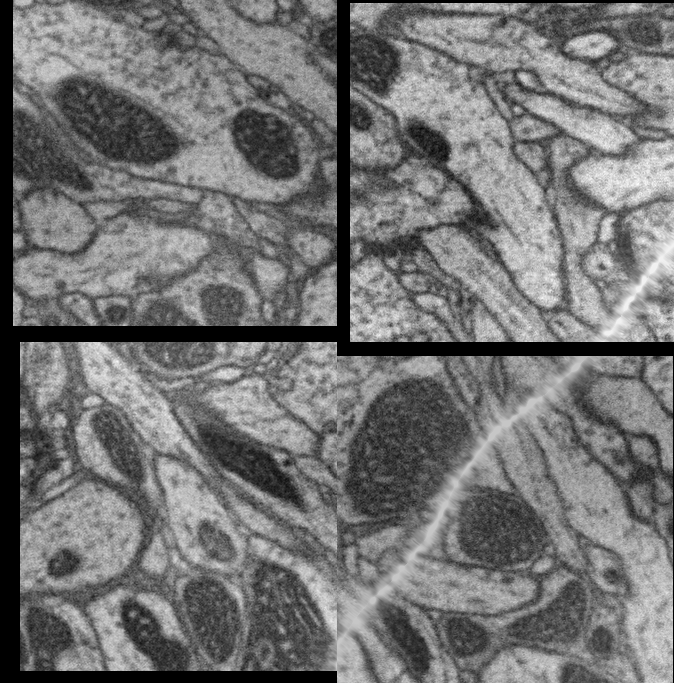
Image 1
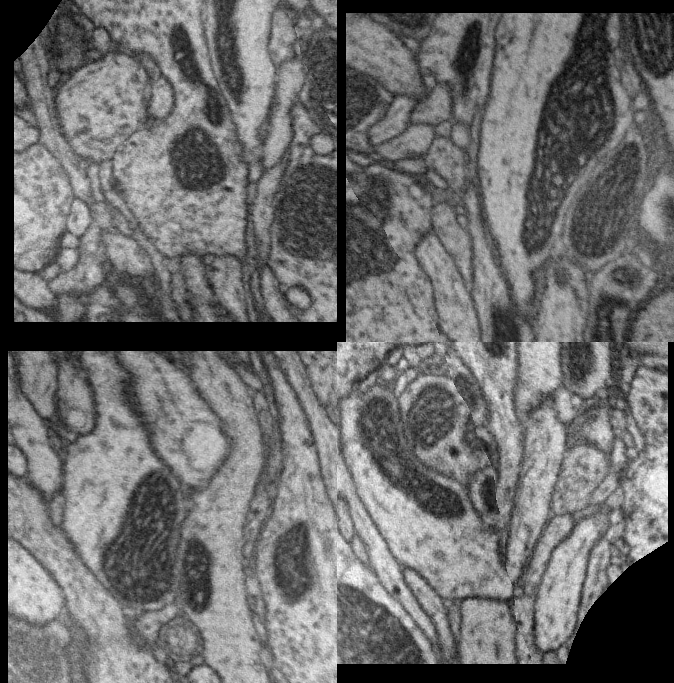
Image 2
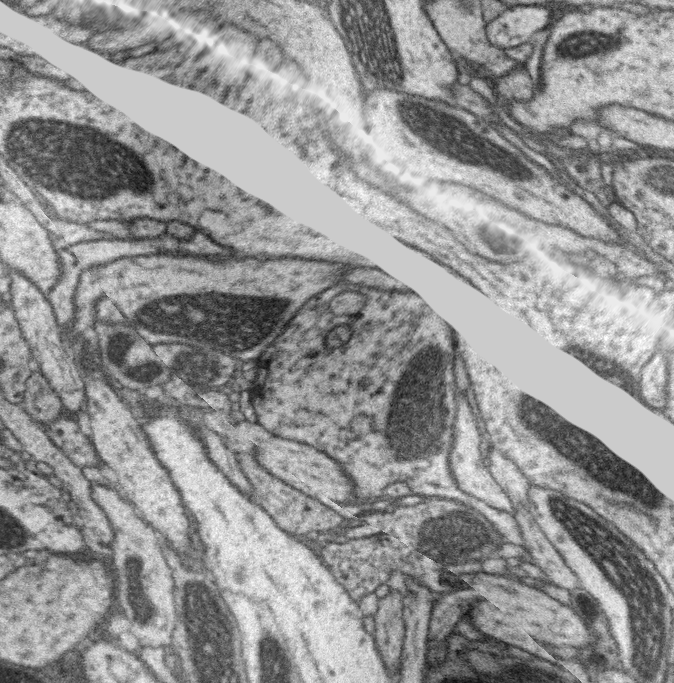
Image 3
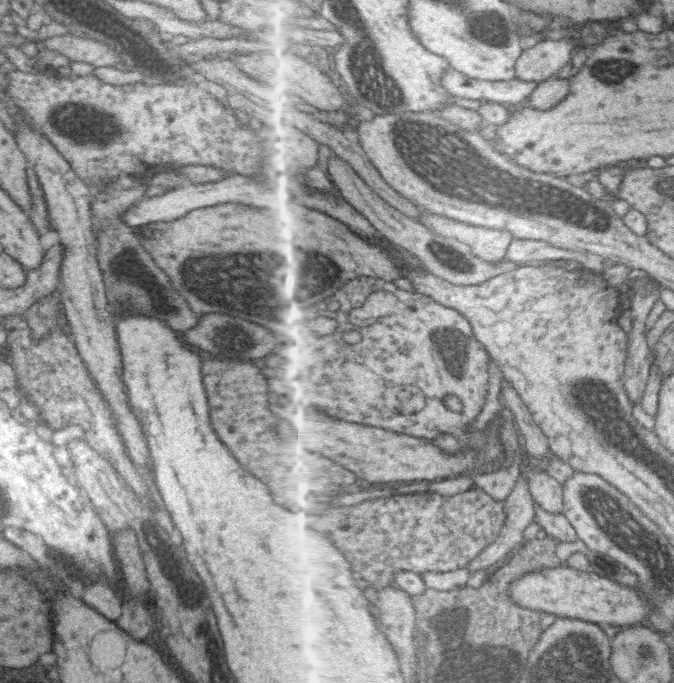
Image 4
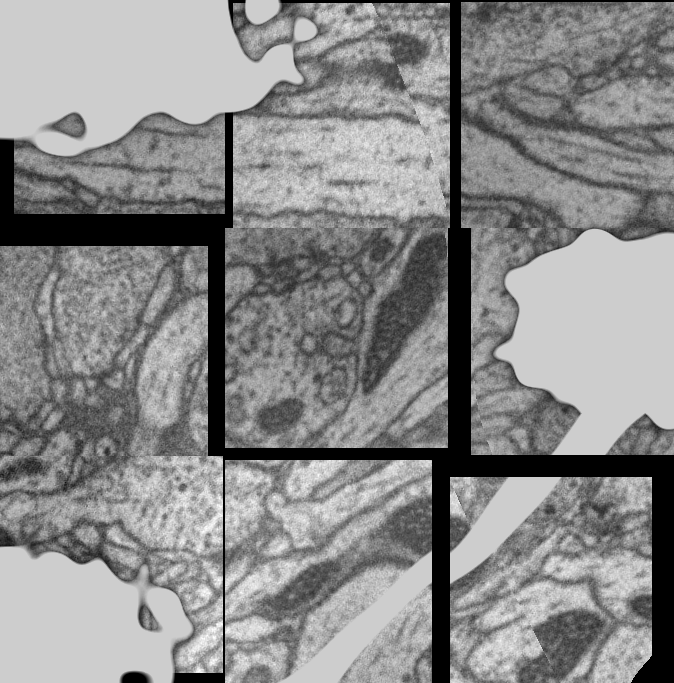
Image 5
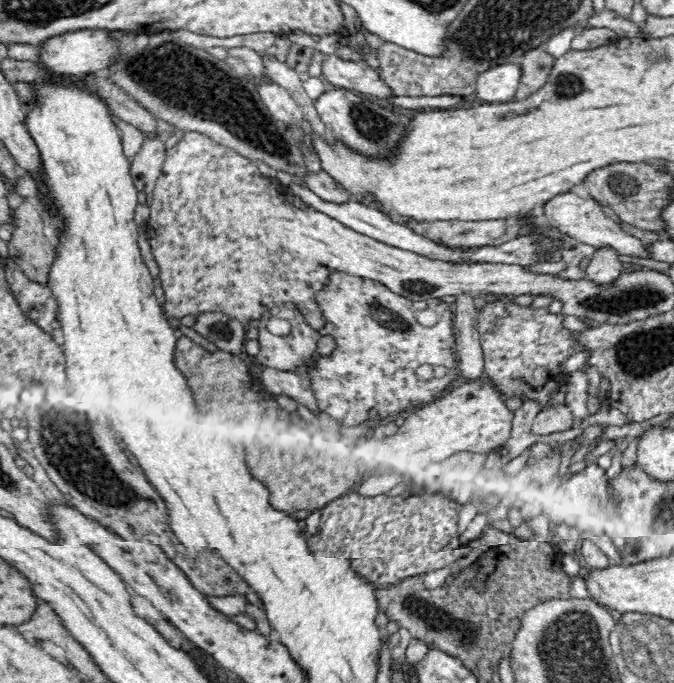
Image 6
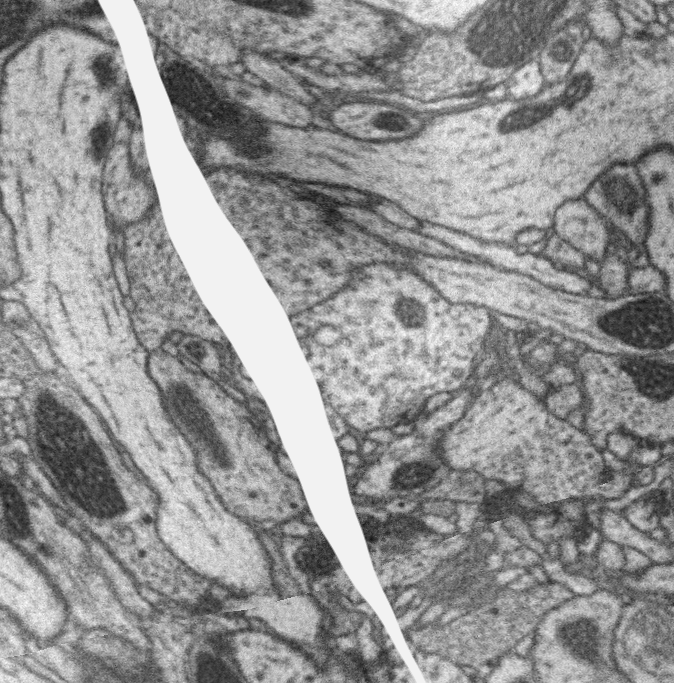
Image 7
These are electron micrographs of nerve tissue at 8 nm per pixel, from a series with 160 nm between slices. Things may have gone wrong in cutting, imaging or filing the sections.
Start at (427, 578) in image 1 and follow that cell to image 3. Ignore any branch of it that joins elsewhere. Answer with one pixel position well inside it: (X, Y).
(530, 612)

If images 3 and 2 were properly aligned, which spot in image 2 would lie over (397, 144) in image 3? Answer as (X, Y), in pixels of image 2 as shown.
(212, 449)

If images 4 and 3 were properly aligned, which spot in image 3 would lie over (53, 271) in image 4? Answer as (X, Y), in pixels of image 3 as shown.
(60, 333)

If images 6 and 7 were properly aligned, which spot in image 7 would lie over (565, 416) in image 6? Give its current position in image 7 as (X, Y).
(591, 435)

